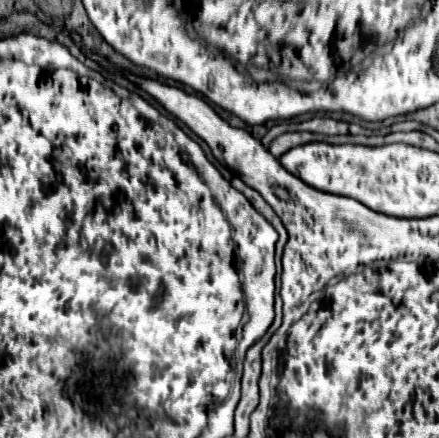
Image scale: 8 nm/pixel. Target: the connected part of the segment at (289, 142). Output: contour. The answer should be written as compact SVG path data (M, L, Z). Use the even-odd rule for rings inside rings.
M288 132L288 134L282 134L282 136L278 136L278 138L272 140L270 152L272 152L274 158L280 158L284 152L288 152L288 150L294 148L294 146L310 144L312 138L314 138L312 132L306 132L306 134L304 134L304 132ZM304 136L308 136L308 142L304 142Z

